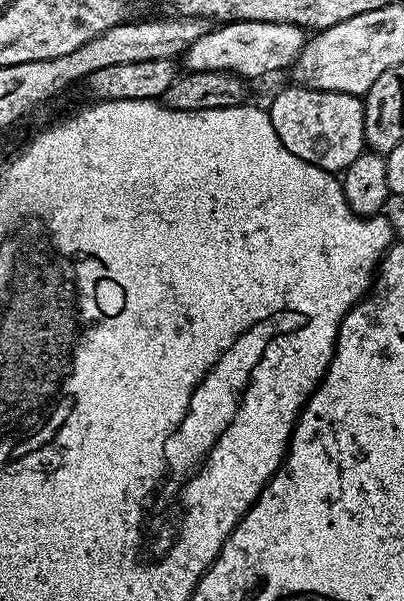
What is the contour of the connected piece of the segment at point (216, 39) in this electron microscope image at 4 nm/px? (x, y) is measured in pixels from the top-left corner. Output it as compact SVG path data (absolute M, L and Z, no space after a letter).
M230 21L209 28L206 35L194 39L182 54L187 68L194 72L228 72L240 78L264 77L299 58L304 50L305 30L298 25L277 21Z

